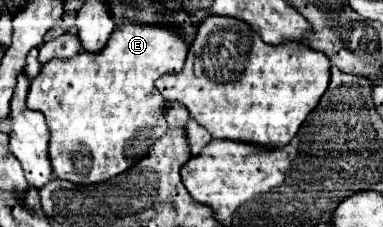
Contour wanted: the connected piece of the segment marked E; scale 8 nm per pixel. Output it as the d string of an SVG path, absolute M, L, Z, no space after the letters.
M124 19L98 53L78 51L78 55L70 59L52 59L42 65L38 77L30 83L26 103L30 109L42 111L46 117L52 135L50 161L54 177L75 185L92 185L130 169L140 157L148 155L152 145L168 131L168 105L162 93L158 93L154 81L162 77L162 73L178 71L186 61L188 47L188 41L174 23L144 25Z

